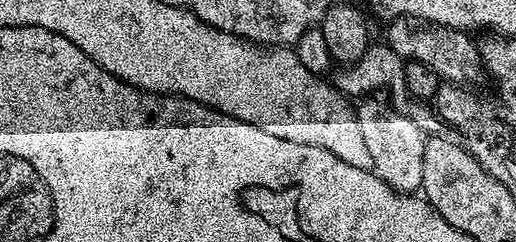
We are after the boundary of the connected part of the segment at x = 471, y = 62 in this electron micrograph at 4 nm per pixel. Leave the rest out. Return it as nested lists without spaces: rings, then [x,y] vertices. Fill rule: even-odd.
[[[398,18],[387,23],[388,38],[386,44],[394,53],[409,62],[426,64],[445,82],[453,84],[476,84],[485,73],[484,61],[480,58],[479,45],[471,33],[451,30],[445,26],[417,24],[407,18]],[[473,38],[473,42],[472,42]]]

